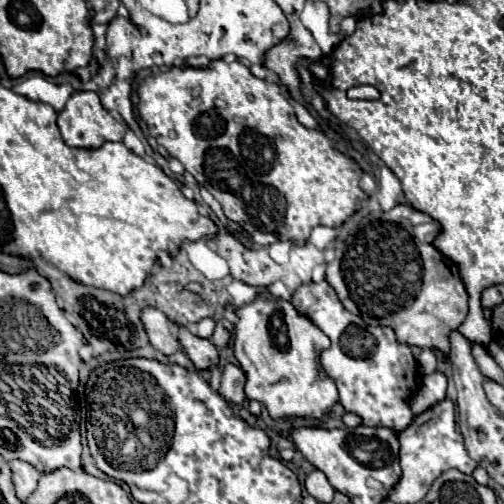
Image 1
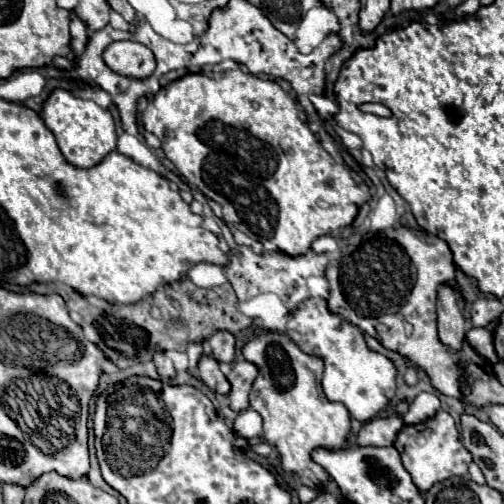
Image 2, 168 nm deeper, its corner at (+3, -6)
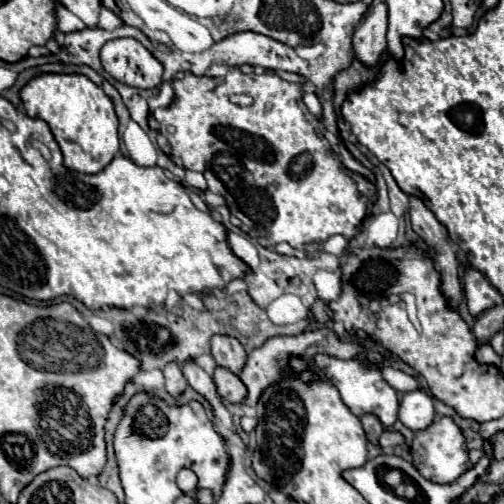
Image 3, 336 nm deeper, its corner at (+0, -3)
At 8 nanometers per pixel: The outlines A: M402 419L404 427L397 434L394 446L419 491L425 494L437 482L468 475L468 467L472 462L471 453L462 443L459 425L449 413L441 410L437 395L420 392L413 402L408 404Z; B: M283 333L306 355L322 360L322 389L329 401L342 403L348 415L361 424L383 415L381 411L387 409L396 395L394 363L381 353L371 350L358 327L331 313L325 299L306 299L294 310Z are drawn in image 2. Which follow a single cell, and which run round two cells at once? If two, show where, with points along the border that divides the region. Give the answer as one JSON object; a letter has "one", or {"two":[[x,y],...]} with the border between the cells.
{"A":{"two":[[440,410],[422,422],[404,425]]},"B":"one"}

